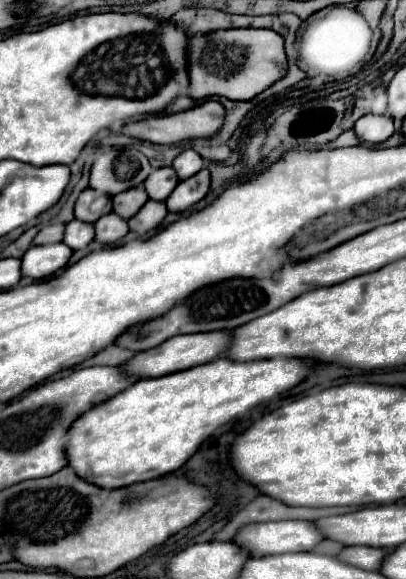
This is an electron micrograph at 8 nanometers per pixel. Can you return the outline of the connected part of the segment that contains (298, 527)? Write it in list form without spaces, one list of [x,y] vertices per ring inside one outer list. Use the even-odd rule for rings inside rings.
[[[275,521],[253,523],[243,527],[233,541],[241,541],[245,549],[253,549],[253,555],[287,553],[287,551],[311,551],[325,535],[313,521]]]

